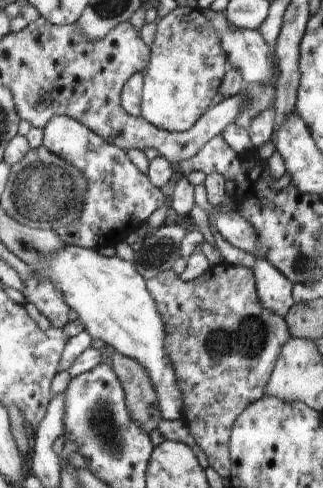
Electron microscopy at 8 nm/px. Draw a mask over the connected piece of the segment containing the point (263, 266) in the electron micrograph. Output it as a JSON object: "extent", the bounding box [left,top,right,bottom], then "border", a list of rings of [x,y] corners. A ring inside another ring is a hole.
{"extent":[253,258,294,318],"border":[[[258,258],[253,266],[256,275],[257,295],[269,310],[284,318],[294,306],[293,284],[267,260]]]}

